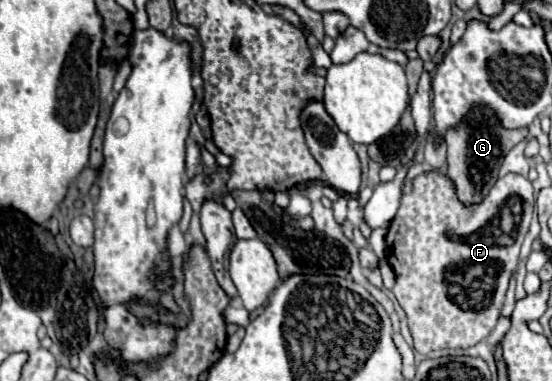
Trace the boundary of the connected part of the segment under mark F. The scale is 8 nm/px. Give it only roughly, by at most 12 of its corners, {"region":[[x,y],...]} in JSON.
{"region":[[426,172],[388,228],[420,354],[498,322],[532,182],[470,208]]}

